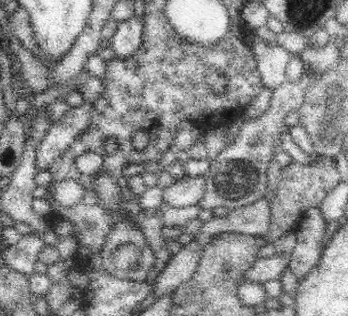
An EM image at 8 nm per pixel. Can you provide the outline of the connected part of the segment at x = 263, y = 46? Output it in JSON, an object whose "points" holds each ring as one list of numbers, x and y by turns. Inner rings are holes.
{"points":[[253,39,250,49,257,60,257,69,264,87,273,93,281,84,289,82,287,67,292,59,293,52,281,48,277,43,269,45,262,39]]}

